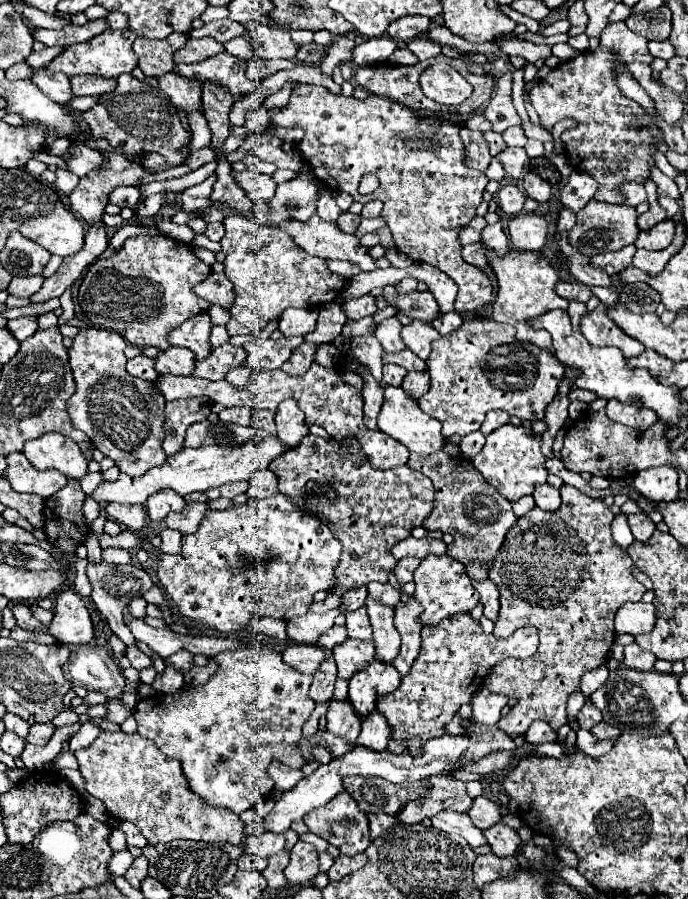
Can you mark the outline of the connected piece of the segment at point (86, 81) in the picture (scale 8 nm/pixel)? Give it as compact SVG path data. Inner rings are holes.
M83 75L71 77L71 87L77 97L81 95L105 95L117 87L115 79L105 79L101 75Z

